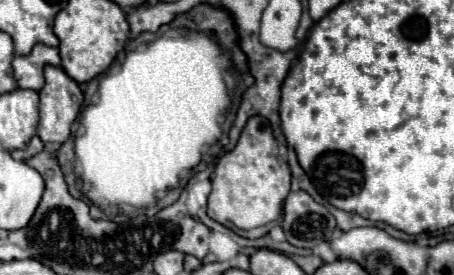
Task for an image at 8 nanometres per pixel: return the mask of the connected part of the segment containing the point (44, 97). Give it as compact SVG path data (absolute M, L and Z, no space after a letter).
M46 66L44 78L46 84L40 90L38 136L44 144L46 142L62 144L70 136L70 126L80 112L84 96L78 84L62 68Z

